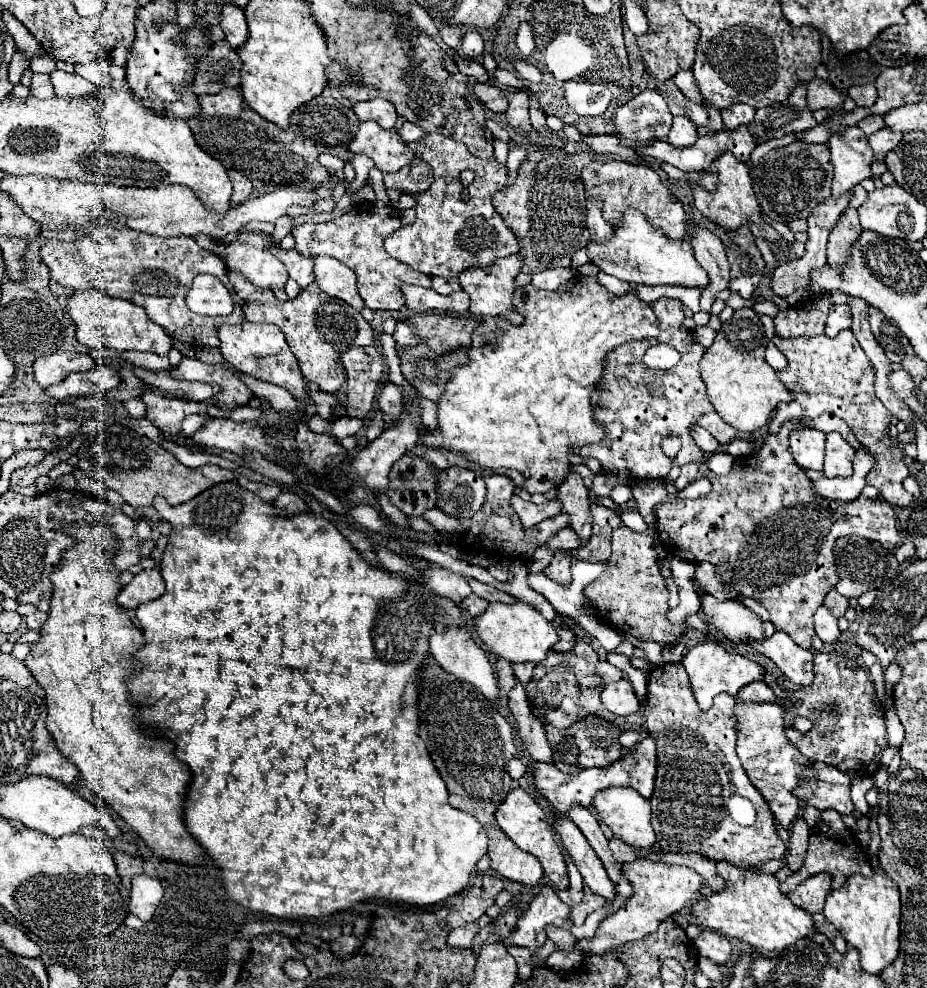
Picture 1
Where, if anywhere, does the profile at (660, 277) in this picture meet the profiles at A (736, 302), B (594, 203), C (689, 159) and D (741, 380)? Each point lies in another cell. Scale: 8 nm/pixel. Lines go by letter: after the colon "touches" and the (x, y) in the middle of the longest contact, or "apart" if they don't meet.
A: apart
B: touches (604, 238)
C: apart
D: apart

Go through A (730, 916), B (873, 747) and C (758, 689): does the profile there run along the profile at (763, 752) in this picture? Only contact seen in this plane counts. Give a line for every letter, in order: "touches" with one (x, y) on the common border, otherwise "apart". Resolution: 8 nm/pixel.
A: apart
B: touches (789, 739)
C: touches (757, 701)

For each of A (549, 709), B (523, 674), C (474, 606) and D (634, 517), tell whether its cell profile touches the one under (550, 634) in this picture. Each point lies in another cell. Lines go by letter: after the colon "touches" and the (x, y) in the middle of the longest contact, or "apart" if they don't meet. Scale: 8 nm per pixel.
A: touches (545, 657)
B: touches (525, 661)
C: touches (481, 613)
D: apart

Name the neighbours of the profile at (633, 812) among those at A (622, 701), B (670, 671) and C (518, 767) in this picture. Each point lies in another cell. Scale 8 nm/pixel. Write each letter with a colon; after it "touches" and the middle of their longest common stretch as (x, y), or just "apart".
A: apart
B: touches (651, 823)
C: apart

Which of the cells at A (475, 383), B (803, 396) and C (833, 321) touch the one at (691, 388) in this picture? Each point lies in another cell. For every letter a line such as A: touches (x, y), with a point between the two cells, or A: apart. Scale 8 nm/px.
A: touches (602, 376)
B: apart
C: apart

